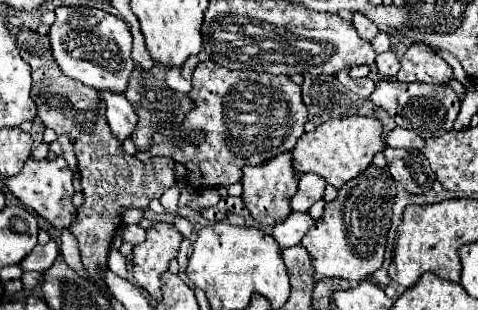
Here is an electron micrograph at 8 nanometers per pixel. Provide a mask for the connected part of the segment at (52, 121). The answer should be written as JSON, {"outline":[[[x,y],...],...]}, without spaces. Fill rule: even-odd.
{"outline":[[[22,23],[16,33],[16,43],[22,59],[32,67],[32,93],[34,103],[38,107],[38,117],[58,135],[66,135],[78,159],[80,183],[84,191],[84,205],[78,209],[78,217],[72,223],[70,231],[78,239],[82,263],[86,271],[96,279],[100,287],[106,287],[100,279],[98,267],[106,267],[106,255],[112,245],[112,237],[120,227],[122,211],[130,207],[148,209],[150,199],[160,197],[166,189],[174,185],[174,159],[154,157],[148,163],[138,161],[122,149],[122,143],[112,135],[110,125],[106,121],[106,105],[100,99],[100,91],[78,83],[60,73],[60,67],[54,63],[50,53],[48,35],[40,35],[34,27]],[[48,75],[50,75],[50,91],[48,91]]]}

